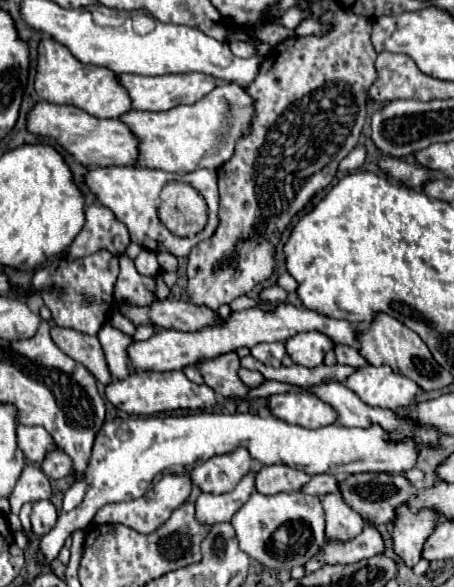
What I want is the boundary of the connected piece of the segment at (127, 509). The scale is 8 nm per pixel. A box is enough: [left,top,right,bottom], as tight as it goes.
[94,474,192,534]

